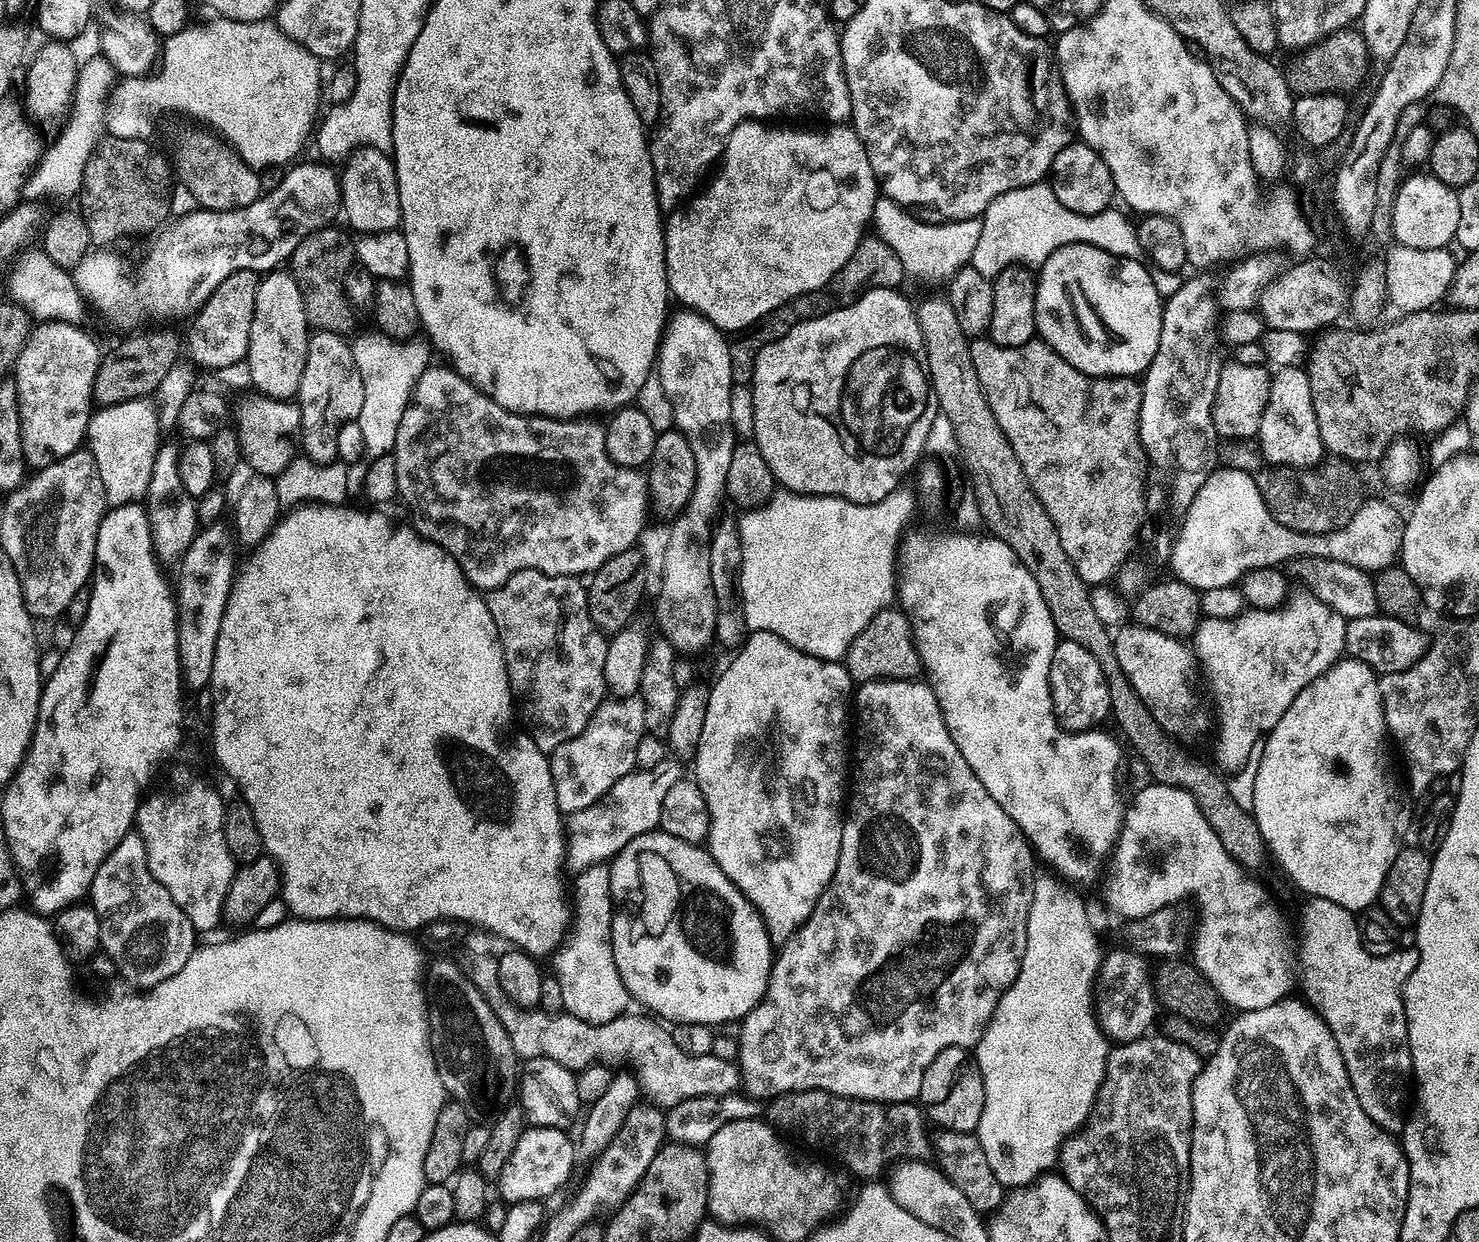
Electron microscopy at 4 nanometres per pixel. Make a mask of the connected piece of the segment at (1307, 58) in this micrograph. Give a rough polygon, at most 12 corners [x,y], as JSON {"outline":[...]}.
{"outline":[[1343,28],[1287,69],[1296,96],[1347,97],[1368,76],[1364,36]]}

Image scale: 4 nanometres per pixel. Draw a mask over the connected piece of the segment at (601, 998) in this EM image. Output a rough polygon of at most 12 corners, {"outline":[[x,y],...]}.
{"outline":[[610,867],[575,877],[555,953],[563,1011],[605,1024],[629,1011],[612,949]]}

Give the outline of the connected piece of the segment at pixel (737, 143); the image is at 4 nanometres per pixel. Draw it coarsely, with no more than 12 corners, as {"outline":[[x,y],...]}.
{"outline":[[743,120],[664,220],[725,334],[825,288],[878,197],[855,128]]}

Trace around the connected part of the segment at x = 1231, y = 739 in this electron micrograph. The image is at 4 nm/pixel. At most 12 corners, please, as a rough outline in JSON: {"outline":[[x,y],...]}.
{"outline":[[1311,594],[1196,627],[1224,708],[1216,760],[1249,763],[1348,621]]}

